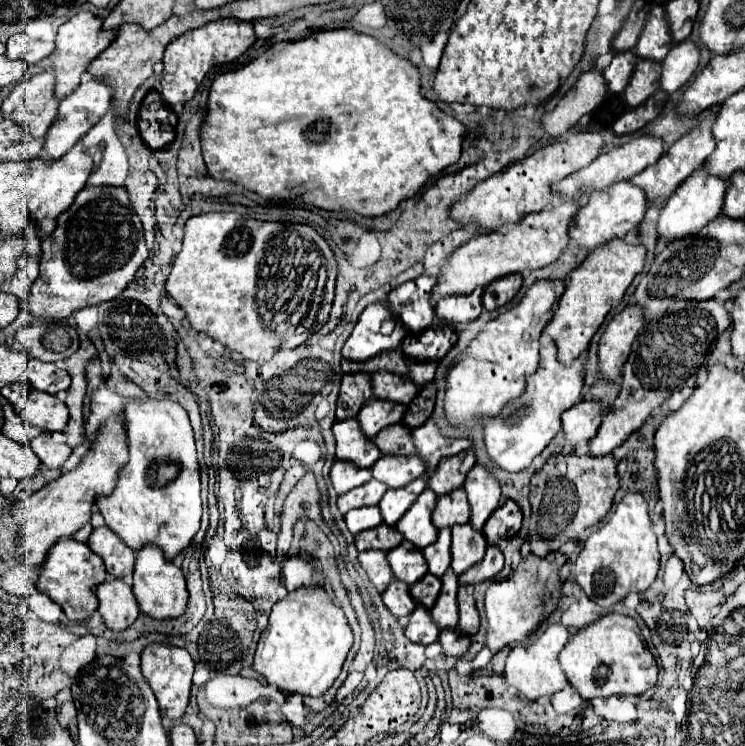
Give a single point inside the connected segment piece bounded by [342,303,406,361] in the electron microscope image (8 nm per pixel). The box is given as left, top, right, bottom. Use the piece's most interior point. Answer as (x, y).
(366, 340)

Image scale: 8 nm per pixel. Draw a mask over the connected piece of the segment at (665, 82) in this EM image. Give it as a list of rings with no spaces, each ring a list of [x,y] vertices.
[[[684,39],[672,47],[672,51],[662,61],[662,89],[668,93],[674,93],[680,89],[698,69],[700,63],[700,47]]]

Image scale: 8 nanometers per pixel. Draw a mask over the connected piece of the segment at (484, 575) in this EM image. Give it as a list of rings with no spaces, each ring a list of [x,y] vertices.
[[[488,545],[484,559],[480,563],[476,563],[474,567],[466,569],[458,577],[458,581],[460,583],[472,583],[472,585],[476,585],[476,583],[494,579],[502,571],[502,567],[504,567],[504,555],[502,555],[500,547],[498,545]]]

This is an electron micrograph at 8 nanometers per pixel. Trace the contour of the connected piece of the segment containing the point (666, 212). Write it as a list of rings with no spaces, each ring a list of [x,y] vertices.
[[[704,169],[694,171],[668,199],[666,207],[660,211],[660,223],[658,223],[658,239],[670,243],[672,239],[680,239],[686,235],[692,235],[694,231],[700,231],[704,225],[708,225],[712,219],[718,217],[724,205],[724,195],[728,189],[728,179],[718,179],[708,175]]]

